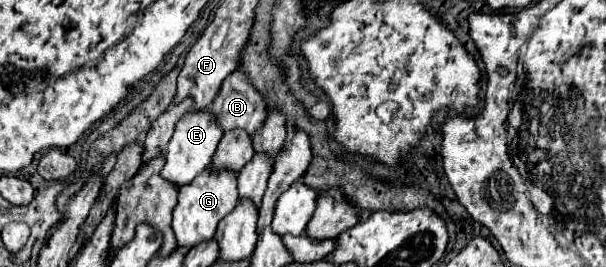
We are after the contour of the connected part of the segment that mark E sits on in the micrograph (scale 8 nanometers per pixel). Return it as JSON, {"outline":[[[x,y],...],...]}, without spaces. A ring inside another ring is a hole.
{"outline":[[[206,110],[194,112],[194,114],[192,112],[184,114],[182,120],[176,124],[174,136],[168,144],[166,164],[162,168],[162,178],[172,182],[176,188],[182,188],[188,182],[192,182],[200,172],[204,172],[210,166],[212,156],[216,152],[216,146],[218,146],[222,134],[224,134],[222,128],[216,124],[216,120],[210,114],[206,114]]]}

